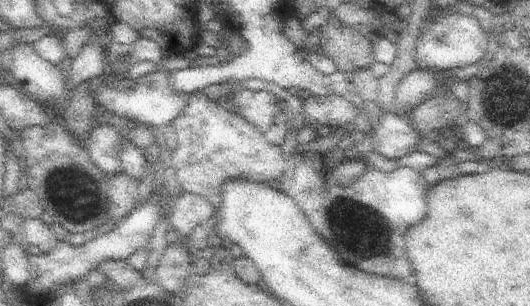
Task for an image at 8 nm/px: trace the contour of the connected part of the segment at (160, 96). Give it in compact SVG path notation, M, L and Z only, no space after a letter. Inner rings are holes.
M166 70L152 72L148 76L140 76L138 80L132 82L130 88L122 86L120 82L106 82L106 80L96 80L92 84L96 102L100 102L102 108L110 110L106 114L118 114L120 118L130 118L136 122L144 122L150 126L168 126L170 122L176 120L176 116L184 114L188 100L192 94L182 94L174 86L170 86L170 74Z

